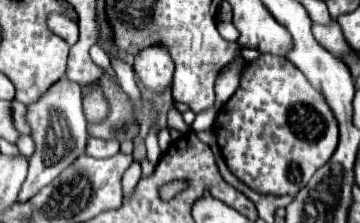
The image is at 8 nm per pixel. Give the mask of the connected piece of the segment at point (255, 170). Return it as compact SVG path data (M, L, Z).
M259 55L245 71L235 95L223 105L213 133L221 147L231 173L247 183L251 189L273 195L295 195L301 191L313 173L325 165L337 149L339 143L339 123L327 105L321 91L313 89L307 77L287 59L277 55Z

